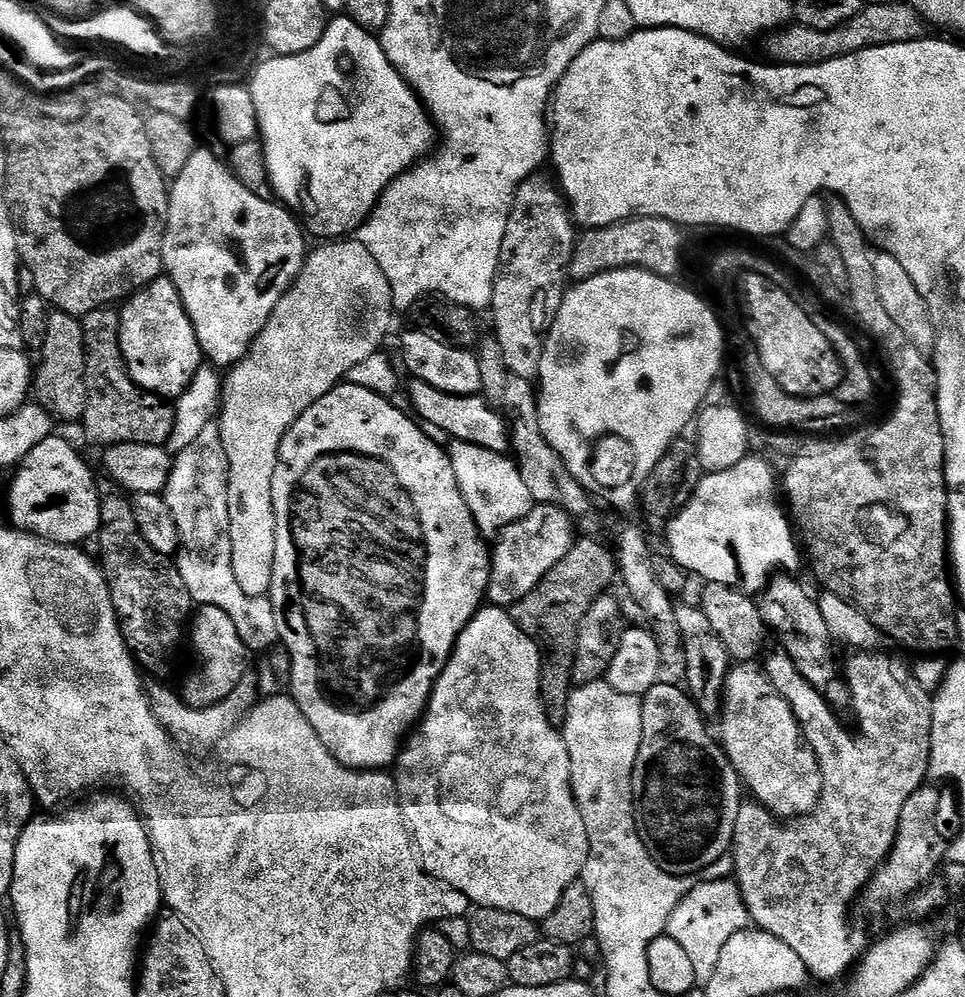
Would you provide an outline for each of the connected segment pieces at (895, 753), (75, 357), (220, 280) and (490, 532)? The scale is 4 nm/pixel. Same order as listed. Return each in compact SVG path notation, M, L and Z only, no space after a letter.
M824 594L824 597L819 597L818 603L822 618L826 618L826 626L830 626L833 641L848 647L848 657L842 660L842 676L848 686L850 705L860 723L860 736L844 729L843 722L832 713L833 705L824 693L802 678L787 654L780 650L777 656L770 657L766 663L768 681L776 687L778 694L782 694L782 698L786 698L800 723L804 743L812 747L818 758L822 772L822 794L818 806L808 816L792 818L787 822L773 816L758 803L741 803L734 822L730 854L736 863L734 883L740 887L749 921L759 931L782 938L782 942L786 942L786 946L790 946L790 950L806 962L809 973L815 979L817 976L820 980L839 981L859 961L866 948L863 934L852 932L848 925L848 907L857 903L873 872L891 854L896 841L898 818L902 815L902 806L906 806L906 798L910 798L910 794L914 794L914 790L921 788L929 779L932 696L919 685L910 664L892 653L893 645L888 637L878 631L851 600Z
M55 310L48 313L48 329L44 343L39 345L40 365L34 368L34 400L41 408L48 411L48 415L60 420L79 421L84 415L84 335L82 326L77 317L57 312Z
M204 146L197 147L190 162L182 166L182 174L171 181L168 194L168 225L162 242L162 258L167 279L174 282L186 306L186 314L194 326L203 359L223 370L238 363L248 347L266 326L274 306L290 290L300 276L306 259L305 229L301 221L283 204L258 198L242 186L231 167L224 164Z
M452 440L450 446L454 478L458 478L462 498L466 506L470 506L470 514L479 526L481 536L499 537L504 528L530 514L534 501L526 482L522 482L520 467L511 455L486 450L461 440Z

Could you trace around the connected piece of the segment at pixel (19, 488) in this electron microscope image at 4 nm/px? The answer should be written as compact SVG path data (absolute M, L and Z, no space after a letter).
M53 434L34 446L30 454L15 469L16 477L8 488L8 516L11 527L22 532L30 532L33 536L41 536L52 544L83 545L100 531L100 492L96 489L96 480L92 477L92 468L80 457L80 452L68 440L63 440L59 434Z

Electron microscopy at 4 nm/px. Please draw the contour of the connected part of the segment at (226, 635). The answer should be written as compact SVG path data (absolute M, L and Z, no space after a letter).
M203 606L195 613L190 624L190 644L191 640L196 651L196 673L185 682L182 700L189 708L209 708L226 699L244 677L246 649L242 638L238 638L234 618L226 610L218 610L218 606Z

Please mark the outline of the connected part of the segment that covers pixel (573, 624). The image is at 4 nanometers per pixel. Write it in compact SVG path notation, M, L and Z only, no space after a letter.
M596 538L584 539L588 540L577 539L566 558L562 558L562 562L558 562L558 566L554 566L554 570L550 570L550 574L546 574L530 594L526 594L526 598L510 609L514 622L543 653L540 657L540 697L548 719L557 726L563 725L574 687L572 671L578 646L578 625L582 618L586 618L586 610L590 610L595 600L611 589L608 587L612 579L615 581L618 576L615 551L609 545L607 548L592 540Z

